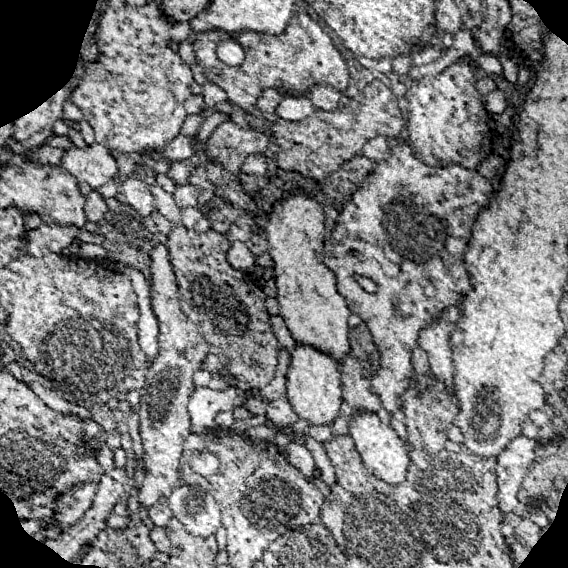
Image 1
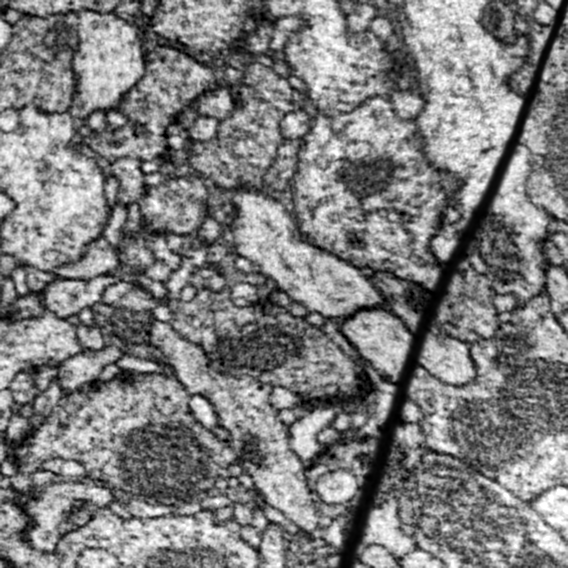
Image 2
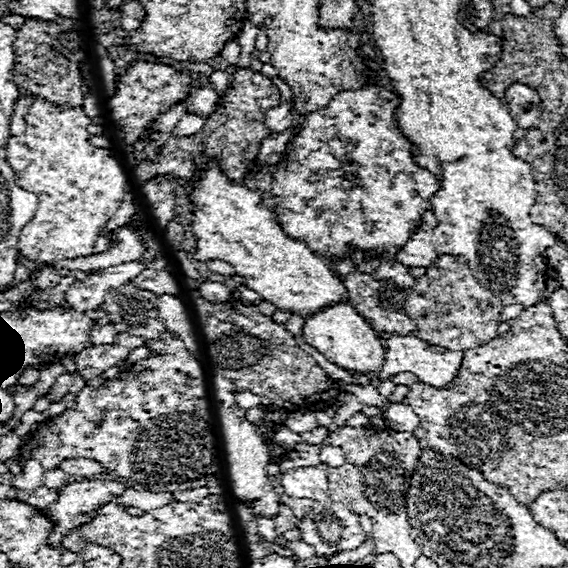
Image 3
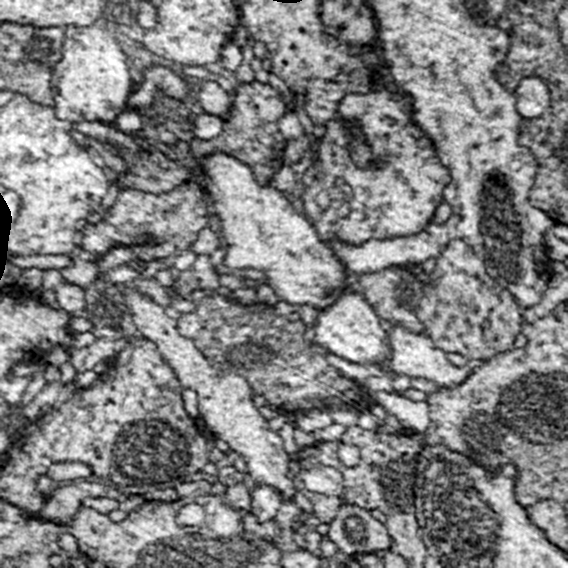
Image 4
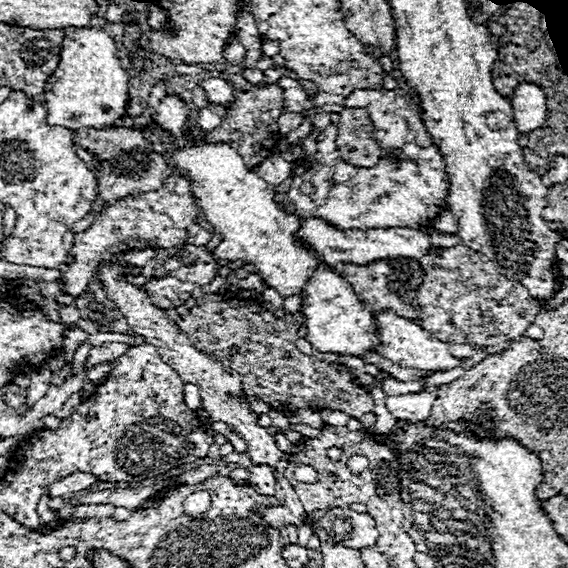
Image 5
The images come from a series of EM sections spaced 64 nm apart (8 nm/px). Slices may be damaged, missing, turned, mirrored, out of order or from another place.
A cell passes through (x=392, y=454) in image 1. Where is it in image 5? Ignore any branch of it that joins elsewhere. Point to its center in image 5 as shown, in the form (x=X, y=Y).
(x=403, y=341)

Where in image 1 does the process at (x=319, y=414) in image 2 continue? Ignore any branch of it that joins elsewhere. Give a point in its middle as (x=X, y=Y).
(x=204, y=404)

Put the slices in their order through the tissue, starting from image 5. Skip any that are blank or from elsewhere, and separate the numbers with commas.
5, 4, 3, 2, 1

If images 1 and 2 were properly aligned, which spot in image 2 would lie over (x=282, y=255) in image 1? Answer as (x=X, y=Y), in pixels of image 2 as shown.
(x=275, y=267)

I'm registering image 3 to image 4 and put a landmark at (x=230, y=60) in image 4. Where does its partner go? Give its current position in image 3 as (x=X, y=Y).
(x=229, y=54)

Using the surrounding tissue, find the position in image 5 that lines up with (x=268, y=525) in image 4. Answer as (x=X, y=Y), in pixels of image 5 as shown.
(x=266, y=511)

